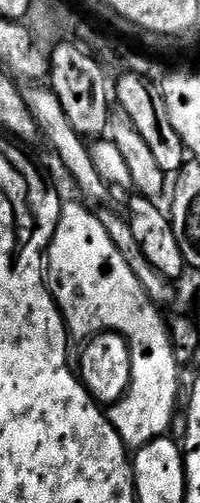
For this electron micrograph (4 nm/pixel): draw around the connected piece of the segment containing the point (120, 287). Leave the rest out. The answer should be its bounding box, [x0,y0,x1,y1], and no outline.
[46,203,182,450]

